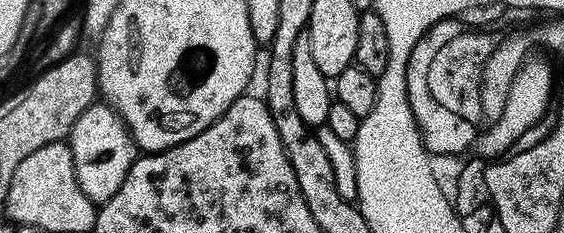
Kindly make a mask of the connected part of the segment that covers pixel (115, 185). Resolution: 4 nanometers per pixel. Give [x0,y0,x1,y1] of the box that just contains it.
[69,102,137,205]

